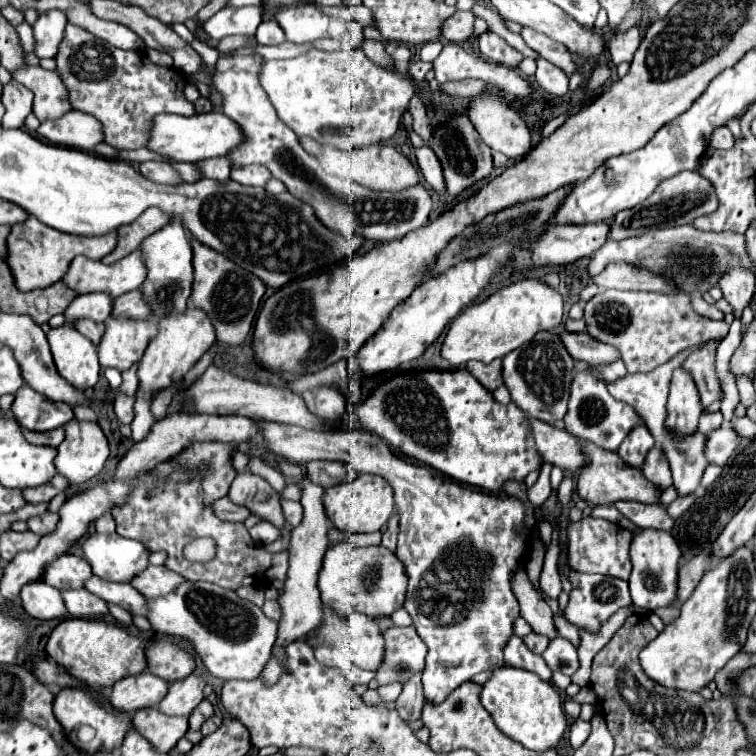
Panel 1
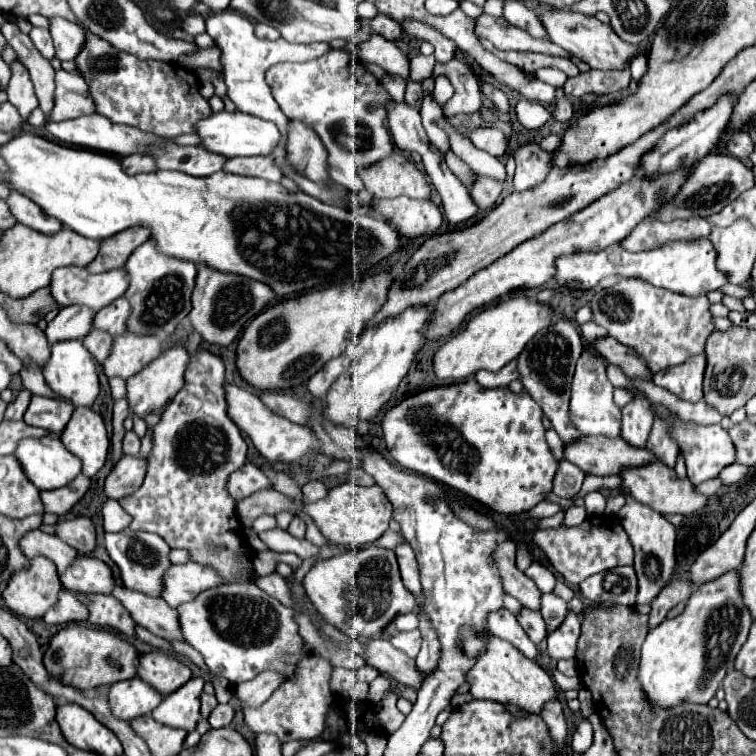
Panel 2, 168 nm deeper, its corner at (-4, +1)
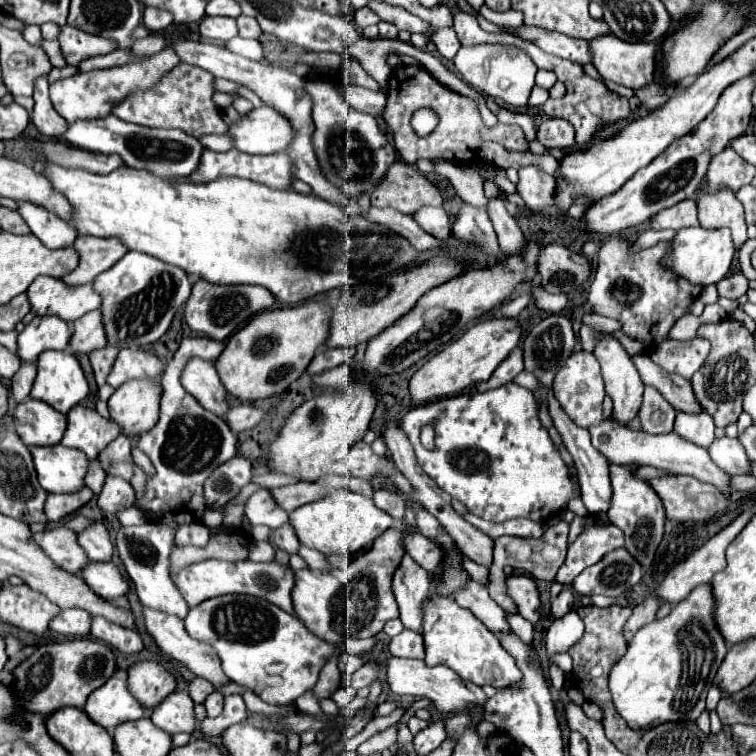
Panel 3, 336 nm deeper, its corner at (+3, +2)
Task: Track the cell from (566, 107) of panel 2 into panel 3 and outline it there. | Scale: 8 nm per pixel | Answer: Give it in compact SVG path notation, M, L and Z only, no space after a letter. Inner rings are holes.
M547 119L539 125L537 139L549 149L569 149L575 143L575 131L567 119Z

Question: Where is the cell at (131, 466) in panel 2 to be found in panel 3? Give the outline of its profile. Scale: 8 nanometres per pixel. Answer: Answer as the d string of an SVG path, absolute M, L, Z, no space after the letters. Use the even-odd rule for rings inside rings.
M107 477L103 491L99 493L99 507L107 513L117 513L123 511L131 505L135 505L135 491L129 481L121 477Z

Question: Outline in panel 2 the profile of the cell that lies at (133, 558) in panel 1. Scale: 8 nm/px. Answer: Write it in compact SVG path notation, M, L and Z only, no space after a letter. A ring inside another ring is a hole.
M126 528L126 530L116 532L116 534L106 534L104 536L104 546L106 546L110 558L118 564L126 588L142 592L146 596L162 598L164 574L172 566L172 562L168 558L172 548L160 536L150 534L150 532L134 532L130 528ZM130 540L132 540L132 554L130 554Z

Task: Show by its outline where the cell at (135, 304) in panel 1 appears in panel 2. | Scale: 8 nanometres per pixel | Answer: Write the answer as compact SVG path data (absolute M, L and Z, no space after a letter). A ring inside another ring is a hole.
M118 298L114 300L112 304L108 304L106 308L102 308L100 312L96 312L94 320L92 320L92 328L98 328L98 330L104 330L108 332L112 338L120 336L126 332L124 324L128 320L128 300L124 298Z

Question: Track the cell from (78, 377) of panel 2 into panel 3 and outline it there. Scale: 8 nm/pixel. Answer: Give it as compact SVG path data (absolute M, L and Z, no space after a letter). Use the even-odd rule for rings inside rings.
M43 351L37 359L37 377L31 397L49 403L61 413L81 403L89 393L87 379L71 351Z

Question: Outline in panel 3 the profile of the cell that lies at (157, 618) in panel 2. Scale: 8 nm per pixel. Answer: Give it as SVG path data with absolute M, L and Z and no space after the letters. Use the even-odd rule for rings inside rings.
M143 607L143 617L145 617L145 627L149 631L149 635L155 639L155 643L169 653L171 657L175 657L177 661L181 661L189 671L193 671L197 677L205 677L209 679L213 685L223 685L229 679L223 675L221 671L221 663L213 651L213 647L209 647L207 643L195 641L187 635L185 627L183 627L183 619L177 619L177 615L165 615L163 611L153 611L149 607Z

